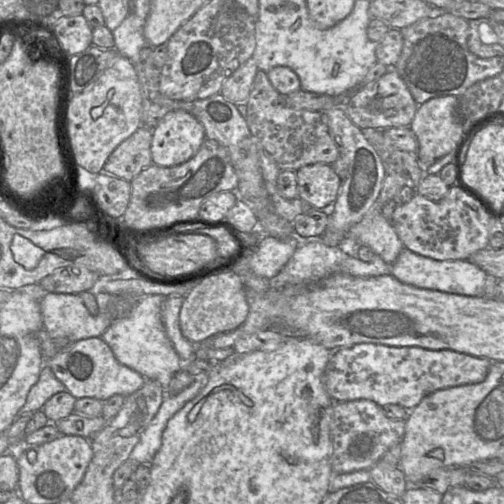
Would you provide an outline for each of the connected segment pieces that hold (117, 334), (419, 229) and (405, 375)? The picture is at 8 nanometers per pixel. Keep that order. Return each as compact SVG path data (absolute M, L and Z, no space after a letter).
M161 294L137 298L132 310L116 319L101 338L111 348L119 363L140 373L146 380L158 381L166 390L173 376L183 368L183 361L166 334L161 315L164 299L165 296Z
M455 185L439 201L415 193L409 202L397 205L392 216L392 225L404 247L439 261L466 260L473 253L489 247L494 223L476 199Z
M359 343L332 351L323 375L324 386L334 402L372 400L383 407L397 404L410 411L427 395L445 388L482 382L492 361L449 349Z

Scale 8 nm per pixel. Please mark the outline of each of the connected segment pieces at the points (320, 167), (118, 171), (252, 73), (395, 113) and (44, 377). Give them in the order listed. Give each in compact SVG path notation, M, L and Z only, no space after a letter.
M314 163L299 168L296 172L298 197L311 208L328 210L336 200L342 179L332 166Z
M140 126L110 154L103 167L103 173L110 173L131 182L153 163L151 142L152 129Z
M253 58L248 59L223 82L219 93L234 104L246 103L258 70Z
M389 69L378 80L354 90L343 109L361 130L367 128L386 130L392 127L410 127L418 106L401 77L395 70Z
M43 366L39 379L28 393L24 406L15 416L14 422L23 415L32 415L34 412L42 410L45 403L55 394L67 391L52 370L48 366Z

